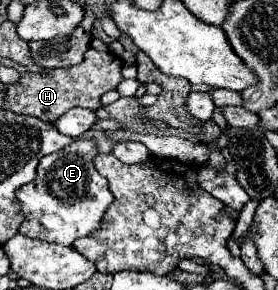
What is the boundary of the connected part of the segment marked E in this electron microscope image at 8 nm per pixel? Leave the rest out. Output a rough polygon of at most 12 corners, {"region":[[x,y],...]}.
{"region":[[94,141],[40,159],[16,191],[22,235],[72,245],[114,195]]}

